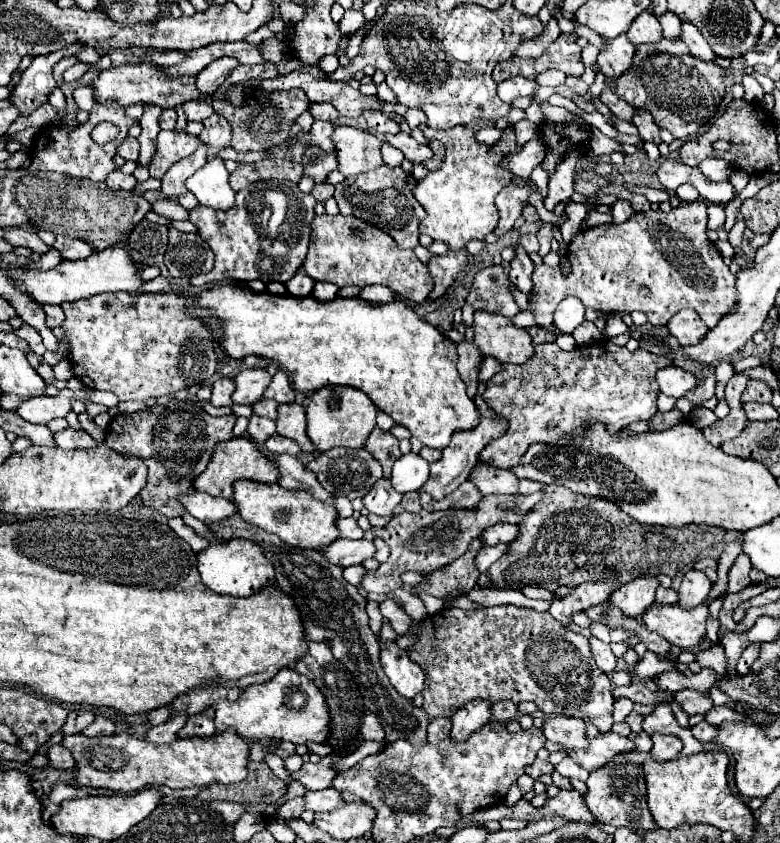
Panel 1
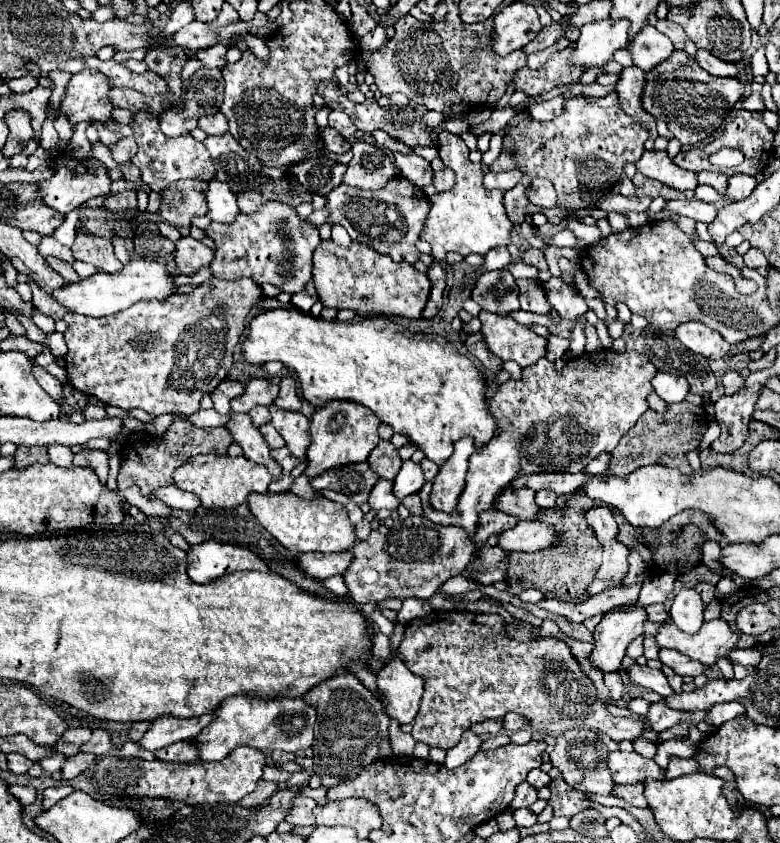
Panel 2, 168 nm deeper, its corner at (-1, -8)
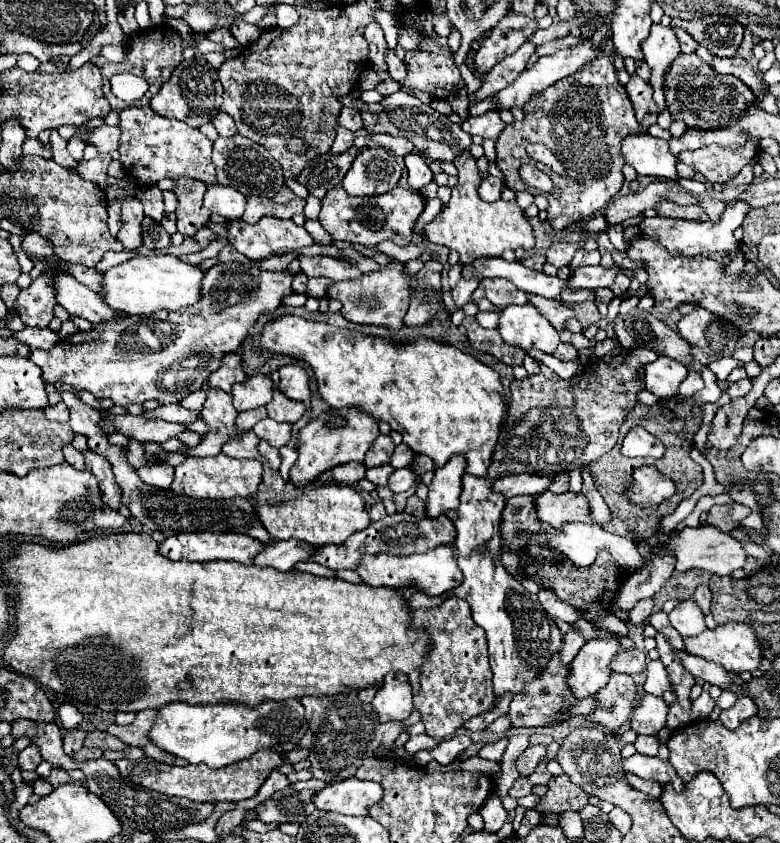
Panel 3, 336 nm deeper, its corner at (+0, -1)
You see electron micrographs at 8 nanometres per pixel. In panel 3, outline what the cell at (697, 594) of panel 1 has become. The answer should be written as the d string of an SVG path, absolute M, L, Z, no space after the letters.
M691 597L681 599L677 603L677 607L669 613L669 621L679 631L681 637L697 635L697 633L703 633L707 629L705 619L703 619L703 611L699 609L699 605Z

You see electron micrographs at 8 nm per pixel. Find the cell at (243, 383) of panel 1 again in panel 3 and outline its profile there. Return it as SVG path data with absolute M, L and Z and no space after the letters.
M253 375L247 381L233 385L231 397L237 411L247 411L267 405L273 397L273 381L267 375Z

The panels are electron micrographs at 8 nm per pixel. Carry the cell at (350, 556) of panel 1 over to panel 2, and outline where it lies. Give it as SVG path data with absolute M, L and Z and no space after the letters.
M306 552L298 554L298 564L302 564L302 572L314 576L314 580L324 580L328 576L342 574L352 564L352 554L338 552L322 556L322 552Z

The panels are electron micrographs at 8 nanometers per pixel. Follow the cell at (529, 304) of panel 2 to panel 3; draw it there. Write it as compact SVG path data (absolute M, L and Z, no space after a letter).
M529 295L529 303L531 303L543 317L547 317L557 331L565 329L565 321L571 319L571 317L575 317L575 313L573 313L565 303L561 303L561 301L553 301L553 299Z

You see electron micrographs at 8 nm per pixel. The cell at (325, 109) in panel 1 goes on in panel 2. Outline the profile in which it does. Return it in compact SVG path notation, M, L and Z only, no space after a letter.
M340 110L330 112L330 126L334 126L338 132L342 132L342 136L348 140L354 138L354 134L358 132L358 128L354 128L354 122L346 114L342 114Z

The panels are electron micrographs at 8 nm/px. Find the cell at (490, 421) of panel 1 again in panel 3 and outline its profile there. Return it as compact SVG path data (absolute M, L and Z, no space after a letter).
M455 455L447 465L435 469L435 477L433 483L429 485L429 495L427 495L429 517L439 517L449 509L457 507L461 493L461 475L465 473L465 465L467 465L465 457Z

